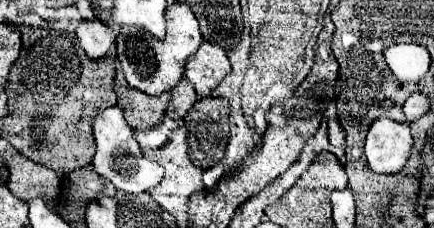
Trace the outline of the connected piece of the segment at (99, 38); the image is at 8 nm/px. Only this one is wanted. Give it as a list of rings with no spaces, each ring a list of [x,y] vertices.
[[[95,16],[79,24],[77,38],[81,48],[87,52],[87,56],[97,60],[97,58],[103,58],[103,54],[107,54],[107,50],[115,42],[115,32]]]

